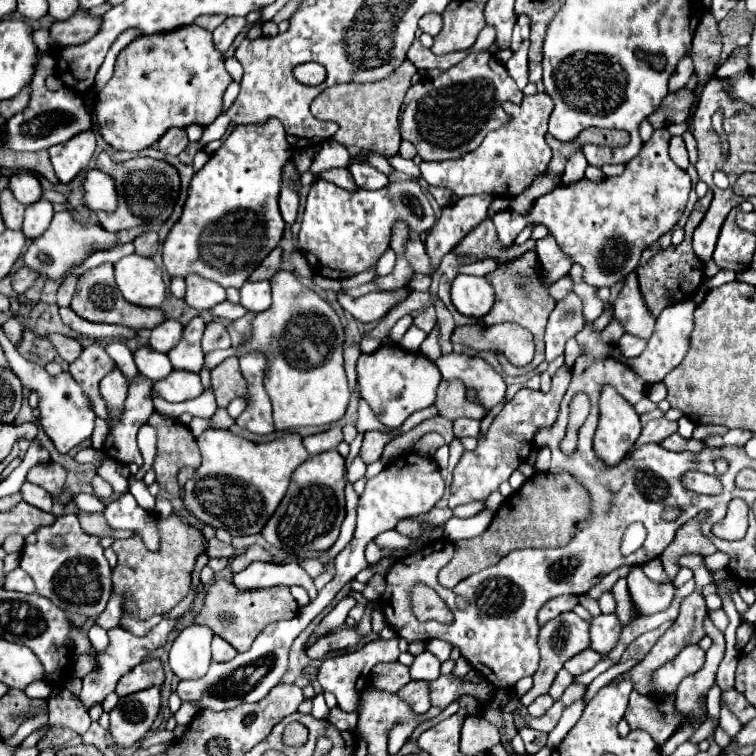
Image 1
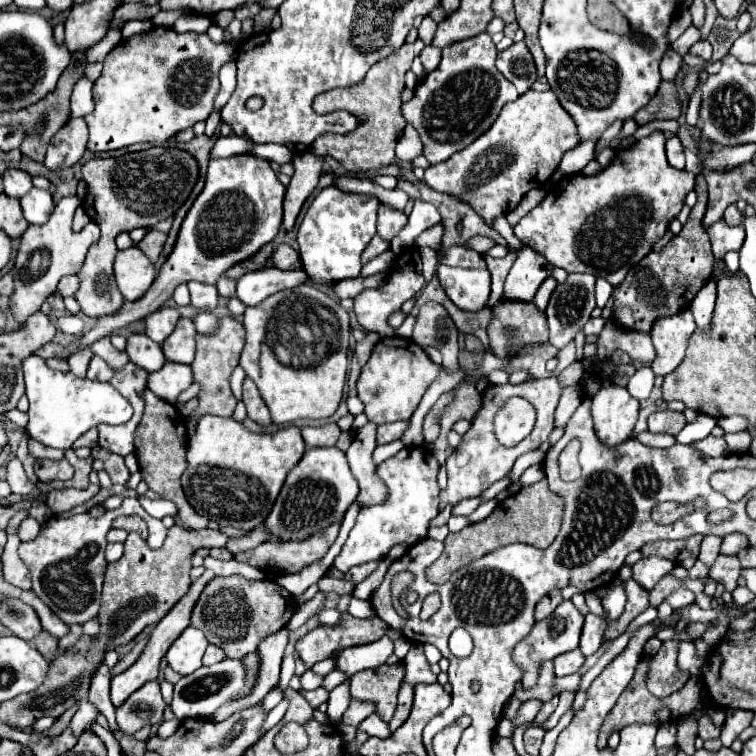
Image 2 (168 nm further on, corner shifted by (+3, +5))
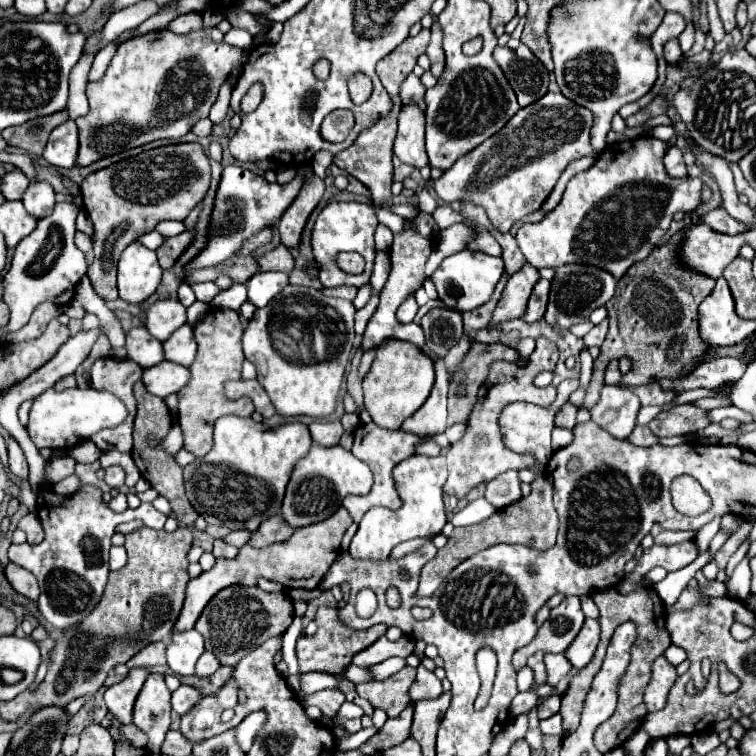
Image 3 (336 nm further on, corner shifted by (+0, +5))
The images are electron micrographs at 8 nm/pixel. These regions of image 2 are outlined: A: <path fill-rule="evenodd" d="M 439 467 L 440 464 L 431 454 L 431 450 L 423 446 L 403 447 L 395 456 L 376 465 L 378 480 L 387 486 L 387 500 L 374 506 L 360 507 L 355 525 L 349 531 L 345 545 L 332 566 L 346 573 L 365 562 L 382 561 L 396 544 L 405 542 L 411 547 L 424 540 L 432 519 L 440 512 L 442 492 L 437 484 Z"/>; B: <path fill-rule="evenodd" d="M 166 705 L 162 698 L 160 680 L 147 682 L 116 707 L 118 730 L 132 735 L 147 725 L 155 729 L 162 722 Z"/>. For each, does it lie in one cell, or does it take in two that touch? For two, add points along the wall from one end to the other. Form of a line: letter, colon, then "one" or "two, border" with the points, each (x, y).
A: one
B: one

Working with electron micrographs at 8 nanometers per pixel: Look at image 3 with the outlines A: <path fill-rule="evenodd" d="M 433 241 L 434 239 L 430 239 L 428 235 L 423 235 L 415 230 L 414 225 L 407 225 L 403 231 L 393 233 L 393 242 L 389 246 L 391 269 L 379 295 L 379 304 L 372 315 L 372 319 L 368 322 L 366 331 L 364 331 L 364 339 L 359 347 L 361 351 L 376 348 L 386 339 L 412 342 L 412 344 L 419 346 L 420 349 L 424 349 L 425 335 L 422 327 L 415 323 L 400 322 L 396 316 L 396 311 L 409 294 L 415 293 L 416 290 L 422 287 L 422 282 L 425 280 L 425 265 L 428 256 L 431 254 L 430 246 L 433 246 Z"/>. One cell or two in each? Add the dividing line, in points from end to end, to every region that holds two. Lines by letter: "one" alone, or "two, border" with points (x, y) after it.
A: one

